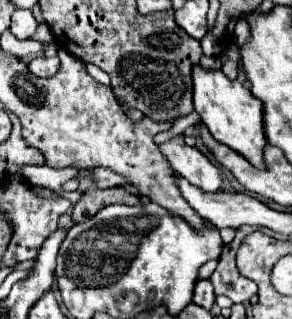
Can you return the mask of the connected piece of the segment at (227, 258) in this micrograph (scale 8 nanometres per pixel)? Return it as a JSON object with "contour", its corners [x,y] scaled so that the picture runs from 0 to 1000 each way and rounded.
{"contour":[[[832,708],[812,715],[812,734],[791,765],[777,765],[750,803],[750,828],[736,853],[723,859],[723,890],[736,903],[736,922],[764,922],[791,934],[798,947],[846,947],[860,928],[880,922],[880,890],[853,871],[832,871],[832,859],[805,834],[805,796],[812,777],[825,771],[832,746],[860,727],[921,727],[914,715],[880,715],[880,708]]]}

